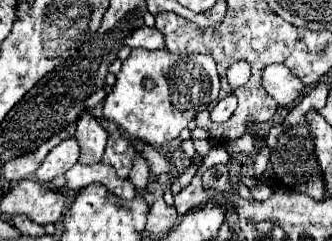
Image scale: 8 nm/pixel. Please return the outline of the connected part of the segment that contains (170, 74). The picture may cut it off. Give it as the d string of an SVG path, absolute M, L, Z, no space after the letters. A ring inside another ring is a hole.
M133 49L117 73L113 91L105 97L103 117L113 121L127 139L147 145L163 145L189 127L197 113L205 111L219 95L219 75L213 57L195 53L171 53Z

